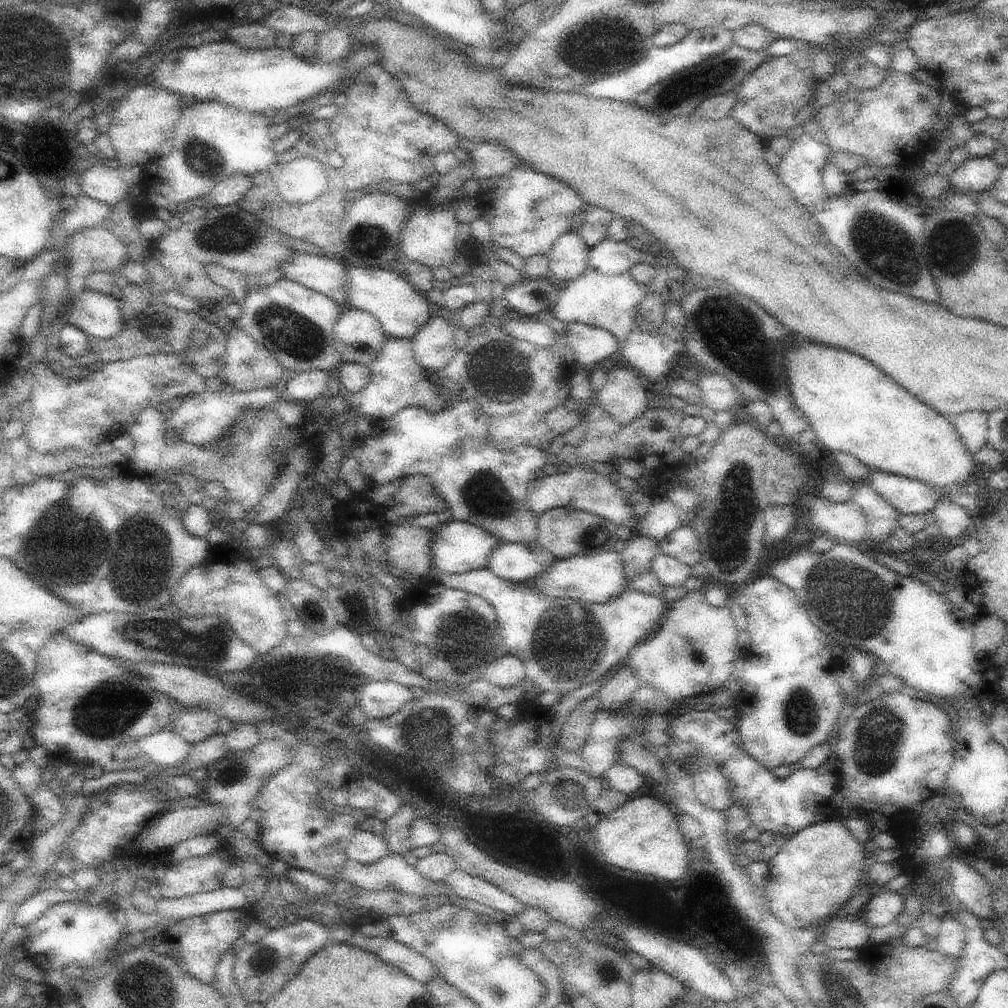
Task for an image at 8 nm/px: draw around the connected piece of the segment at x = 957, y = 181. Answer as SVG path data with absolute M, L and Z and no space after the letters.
M972 157L949 178L956 195L990 192L1002 174L1003 166L992 157Z

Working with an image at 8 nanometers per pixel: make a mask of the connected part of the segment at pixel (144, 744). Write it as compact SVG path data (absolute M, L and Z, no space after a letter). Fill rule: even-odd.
M170 729L142 738L138 746L150 762L166 767L178 767L191 755L194 745Z

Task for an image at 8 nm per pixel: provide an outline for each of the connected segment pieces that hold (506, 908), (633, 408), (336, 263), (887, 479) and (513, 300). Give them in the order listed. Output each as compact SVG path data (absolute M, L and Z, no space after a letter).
M454 869L442 882L458 897L485 904L510 916L517 917L528 906L487 880L462 869Z
M628 364L614 366L606 374L606 384L595 394L594 402L602 405L618 422L626 426L648 408L646 389Z
M294 251L282 264L281 274L287 279L329 296L343 309L348 305L345 260L329 255Z
M873 470L869 480L874 490L899 513L924 515L928 510L933 512L935 502L943 493L943 490L931 488L921 480L883 470Z
M551 276L528 278L506 287L505 298L516 314L534 316L549 311L559 300L561 287Z

